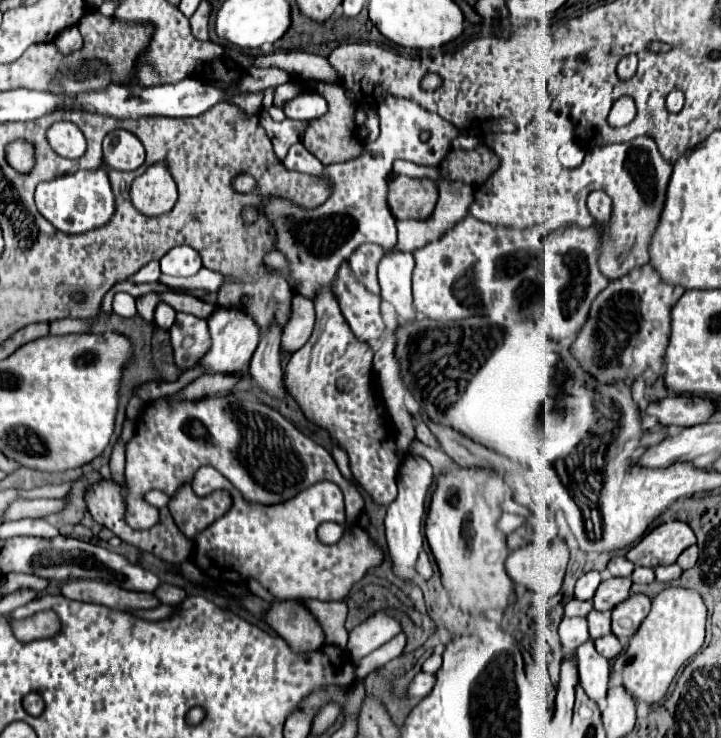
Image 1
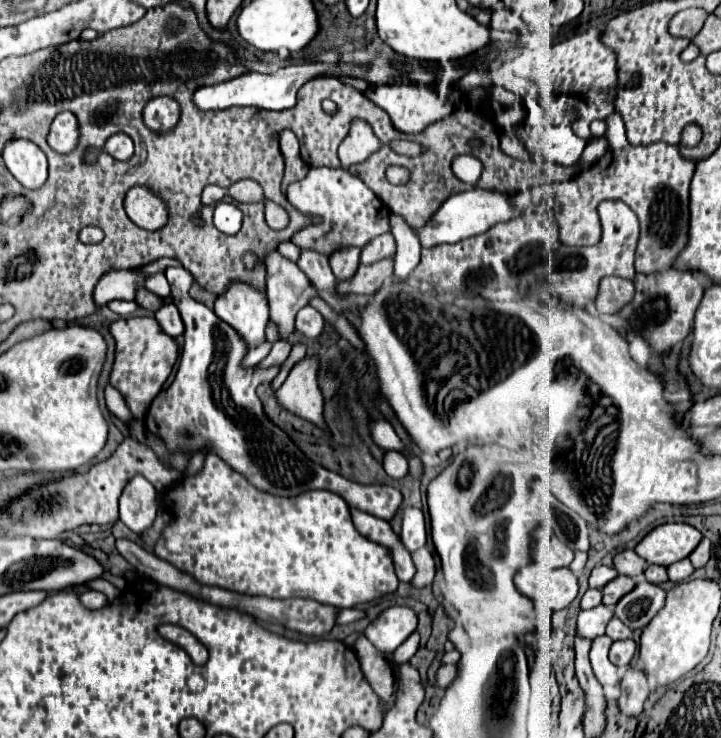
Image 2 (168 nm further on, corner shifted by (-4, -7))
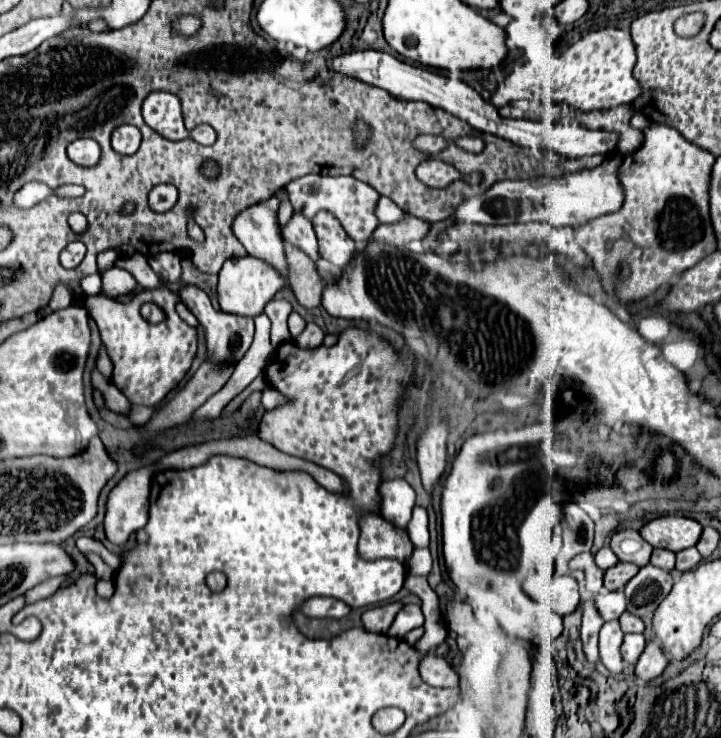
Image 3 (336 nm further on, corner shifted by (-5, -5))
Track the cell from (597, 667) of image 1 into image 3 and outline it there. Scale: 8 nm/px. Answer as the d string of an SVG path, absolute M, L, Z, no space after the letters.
M618 620L606 622L600 630L600 660L608 668L610 674L622 672L622 658L620 658L620 644L622 644L622 630Z

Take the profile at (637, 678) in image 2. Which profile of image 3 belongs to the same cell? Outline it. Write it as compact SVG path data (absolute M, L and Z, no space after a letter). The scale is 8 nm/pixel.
M648 642L648 646L644 648L644 652L640 654L640 658L634 666L636 680L642 684L648 684L650 680L658 678L664 672L666 664L668 664L668 660L664 658L664 652L660 650L660 646L656 642Z

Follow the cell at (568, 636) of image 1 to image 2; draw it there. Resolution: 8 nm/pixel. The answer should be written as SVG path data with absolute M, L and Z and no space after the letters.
M599 604L597 608L581 610L577 618L577 634L585 638L597 638L605 634L605 628L611 618L613 618L613 608L605 604Z

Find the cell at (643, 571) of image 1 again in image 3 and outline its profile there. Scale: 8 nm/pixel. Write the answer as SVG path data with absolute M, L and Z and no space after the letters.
M654 550L650 564L656 566L656 568L662 568L666 572L670 572L674 568L674 558L676 556L670 550Z

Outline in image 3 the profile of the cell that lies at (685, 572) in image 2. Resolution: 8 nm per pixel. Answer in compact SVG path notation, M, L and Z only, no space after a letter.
M688 548L688 550L680 552L680 554L676 554L676 570L688 572L688 570L696 568L696 566L700 564L700 560L702 560L702 558L700 558L698 550L696 550L696 548Z

